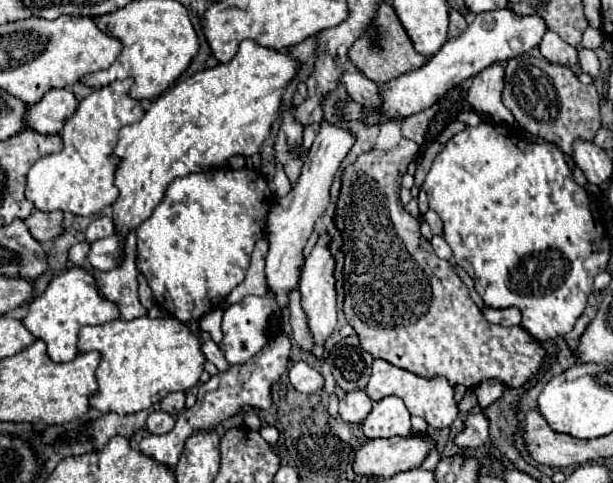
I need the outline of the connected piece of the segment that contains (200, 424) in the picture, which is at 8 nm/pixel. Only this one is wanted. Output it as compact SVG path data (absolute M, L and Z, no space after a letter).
M280 333L276 339L272 339L268 343L268 347L264 347L264 351L260 351L260 355L254 355L248 363L232 365L228 371L218 373L218 375L210 377L204 385L200 385L198 399L196 399L194 407L184 409L178 415L174 429L164 435L150 435L150 437L142 439L138 447L146 455L152 455L156 461L160 461L168 467L174 467L178 463L178 459L184 451L184 443L190 435L218 427L224 419L242 413L244 407L252 407L252 409L260 409L260 411L268 409L272 405L272 385L288 369L290 357L292 357L292 343L290 343L288 335Z

